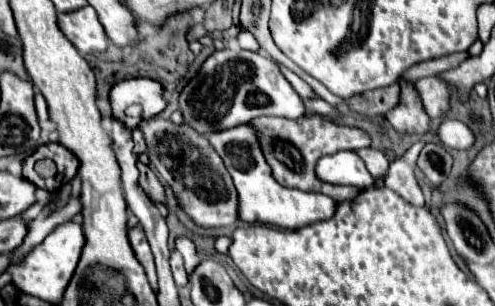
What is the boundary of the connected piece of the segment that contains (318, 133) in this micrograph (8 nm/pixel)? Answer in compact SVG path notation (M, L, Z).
M308 114L298 120L262 116L262 118L250 120L250 126L258 134L262 154L264 154L268 166L272 168L272 176L282 186L298 188L298 190L306 190L306 192L320 192L320 194L334 198L336 202L354 198L360 192L354 186L336 186L336 184L328 184L328 182L318 180L314 174L314 164L318 158L322 158L326 154L368 147L371 139L367 132L356 127L340 126L340 124L324 118L322 114Z

